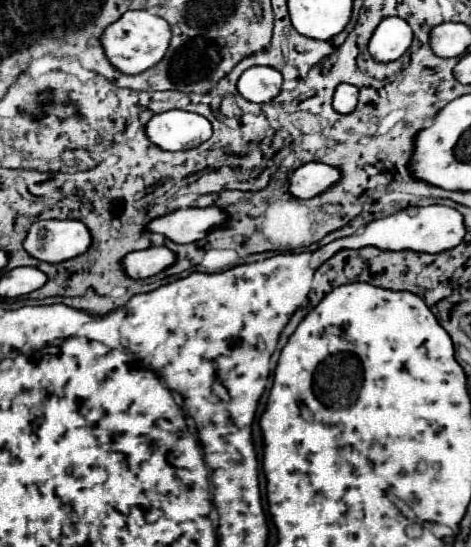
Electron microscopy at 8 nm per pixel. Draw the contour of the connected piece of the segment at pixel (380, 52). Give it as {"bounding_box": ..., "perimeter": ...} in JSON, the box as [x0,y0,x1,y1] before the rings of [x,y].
{"bounding_box":[370,18,412,62],"perimeter":[[[384,18],[370,38],[370,54],[376,62],[398,60],[412,44],[412,28],[402,18]]]}

